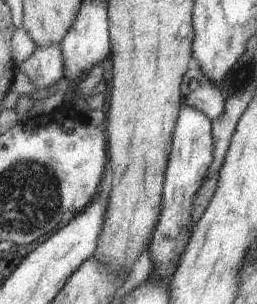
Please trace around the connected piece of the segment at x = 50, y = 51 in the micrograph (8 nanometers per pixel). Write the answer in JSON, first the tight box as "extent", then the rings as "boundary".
{"extent":[19,44,66,89],"boundary":[[[61,44],[38,46],[33,57],[19,70],[27,74],[39,89],[58,84],[59,80],[66,77],[66,59]]]}

